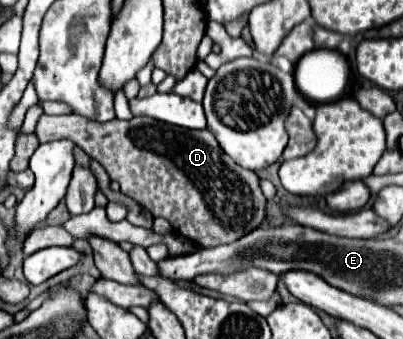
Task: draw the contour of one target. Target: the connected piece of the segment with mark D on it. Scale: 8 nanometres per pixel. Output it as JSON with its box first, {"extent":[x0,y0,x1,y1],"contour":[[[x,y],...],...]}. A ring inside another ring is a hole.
{"extent":[35,114,265,246],"contour":[[[43,114],[43,116],[39,118],[39,122],[37,122],[35,134],[37,134],[39,142],[51,142],[51,140],[63,140],[63,138],[67,138],[67,140],[71,140],[73,144],[77,144],[79,148],[83,148],[93,160],[97,160],[97,162],[105,168],[105,172],[107,172],[107,176],[109,176],[111,180],[119,182],[123,194],[127,194],[127,196],[131,196],[133,200],[137,200],[137,202],[139,202],[143,208],[147,208],[155,218],[161,216],[161,218],[169,220],[175,234],[185,236],[185,238],[191,238],[191,240],[195,240],[197,244],[203,244],[203,246],[231,244],[231,242],[239,240],[241,236],[249,234],[251,230],[259,228],[259,224],[261,224],[263,218],[265,218],[265,196],[263,196],[263,192],[261,192],[257,174],[255,174],[255,172],[249,172],[249,170],[245,170],[245,168],[241,168],[241,166],[237,166],[237,164],[233,164],[233,160],[229,160],[229,156],[225,156],[225,152],[221,150],[219,142],[215,140],[215,136],[213,136],[209,130],[185,130],[185,128],[171,126],[171,124],[165,124],[165,122],[159,122],[159,120],[153,120],[153,118],[145,118],[145,116],[141,116],[141,118],[131,118],[131,120],[119,120],[119,118],[115,118],[115,120],[111,120],[111,122],[103,122],[103,124],[101,124],[101,122],[85,120],[85,118],[79,116],[79,114],[69,114],[69,116],[49,116],[49,114]],[[199,190],[213,190],[213,228],[211,228],[211,210],[209,210],[209,206],[207,206],[207,202],[205,202],[205,198],[203,198],[203,194],[201,194]]]}

